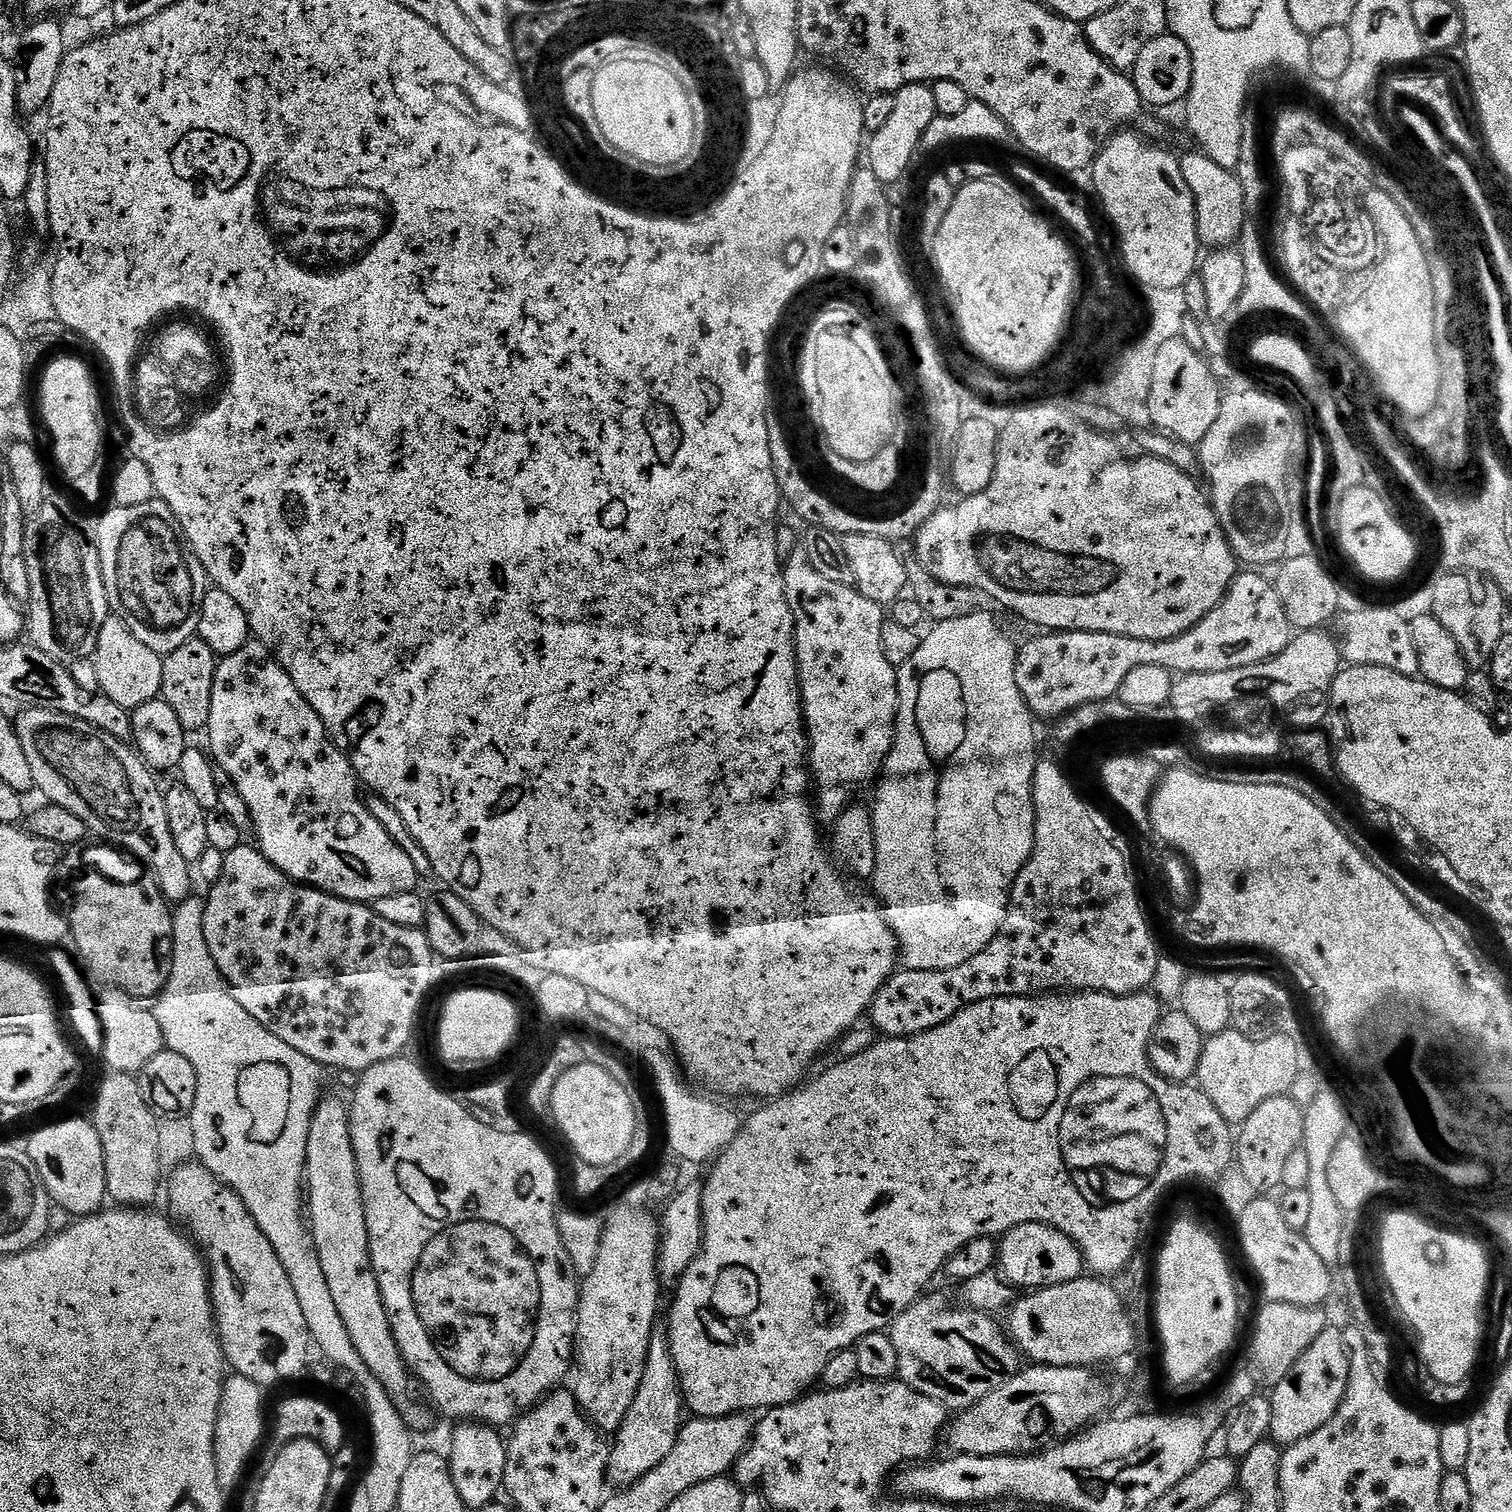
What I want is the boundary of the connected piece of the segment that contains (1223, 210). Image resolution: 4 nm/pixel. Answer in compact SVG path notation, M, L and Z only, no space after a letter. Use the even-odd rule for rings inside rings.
M1193 150L1189 156L1181 155L1179 162L1182 178L1186 186L1190 186L1190 194L1196 203L1196 225L1201 245L1208 250L1235 245L1246 221L1243 190L1235 171L1218 166L1199 150Z

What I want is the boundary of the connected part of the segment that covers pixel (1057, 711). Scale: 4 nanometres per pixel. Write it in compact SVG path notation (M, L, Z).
M1240 570L1232 579L1232 583L1228 589L1224 591L1224 596L1211 608L1205 616L1202 617L1194 627L1186 630L1182 634L1178 634L1169 640L1147 640L1146 638L1132 638L1123 636L1122 634L1110 634L1109 632L1056 632L1053 630L1045 631L1043 634L1036 634L1033 640L1028 640L1023 645L1019 645L1016 654L1016 677L1018 678L1018 690L1022 690L1022 698L1028 704L1029 710L1033 717L1052 716L1051 718L1059 718L1066 712L1072 711L1073 708L1090 702L1091 700L1108 700L1115 697L1122 686L1122 678L1126 678L1126 674L1130 674L1130 670L1134 670L1134 666L1162 666L1168 668L1173 674L1187 674L1189 672L1225 672L1231 668L1241 668L1242 666L1250 666L1257 664L1263 660L1273 660L1278 654L1282 654L1282 650L1286 650L1288 643L1292 641L1294 629L1291 622L1286 618L1286 610L1282 610L1282 598L1278 598L1275 583L1271 579L1268 580L1264 576L1259 576L1256 570Z

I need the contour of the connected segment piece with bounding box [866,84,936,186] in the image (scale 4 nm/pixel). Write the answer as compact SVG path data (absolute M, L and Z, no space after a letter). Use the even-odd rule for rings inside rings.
M907 84L894 93L894 110L882 130L873 133L866 144L867 171L875 174L882 185L891 186L895 180L900 180L908 172L916 151L922 148L926 134L926 126L934 122L936 107L934 94L928 84Z

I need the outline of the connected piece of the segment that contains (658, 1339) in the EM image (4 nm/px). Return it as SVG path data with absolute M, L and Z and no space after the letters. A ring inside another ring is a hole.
M660 1330L653 1331L638 1394L634 1394L634 1402L630 1402L630 1410L626 1410L622 1418L622 1426L614 1433L616 1445L613 1443L608 1453L608 1480L620 1484L616 1486L627 1486L650 1474L650 1470L674 1450L682 1427L680 1411L685 1408L667 1335Z

